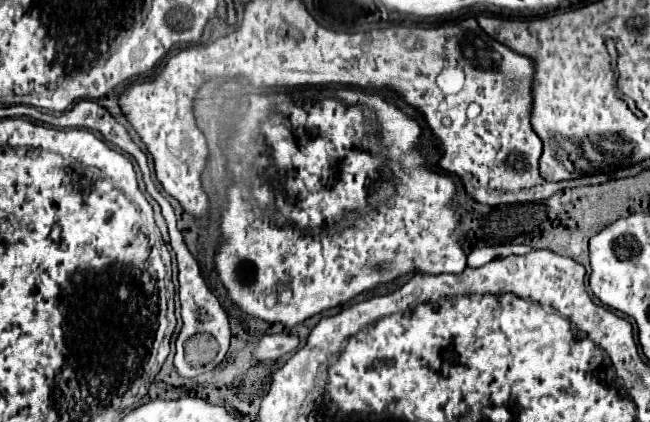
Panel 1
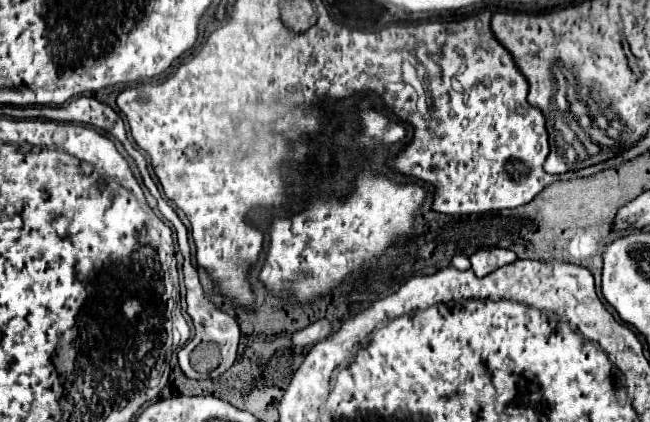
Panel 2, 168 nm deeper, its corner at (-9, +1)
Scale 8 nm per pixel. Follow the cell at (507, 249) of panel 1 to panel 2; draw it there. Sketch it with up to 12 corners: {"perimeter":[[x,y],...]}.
{"perimeter":[[485,249],[471,257],[471,269],[485,277],[509,265],[517,255],[509,249]]}

